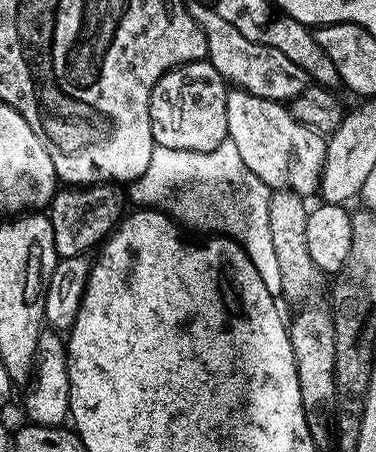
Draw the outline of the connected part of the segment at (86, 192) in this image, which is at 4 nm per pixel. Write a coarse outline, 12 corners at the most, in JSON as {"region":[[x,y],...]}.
{"region":[[119,183],[64,186],[46,209],[57,257],[91,253],[119,225]]}

